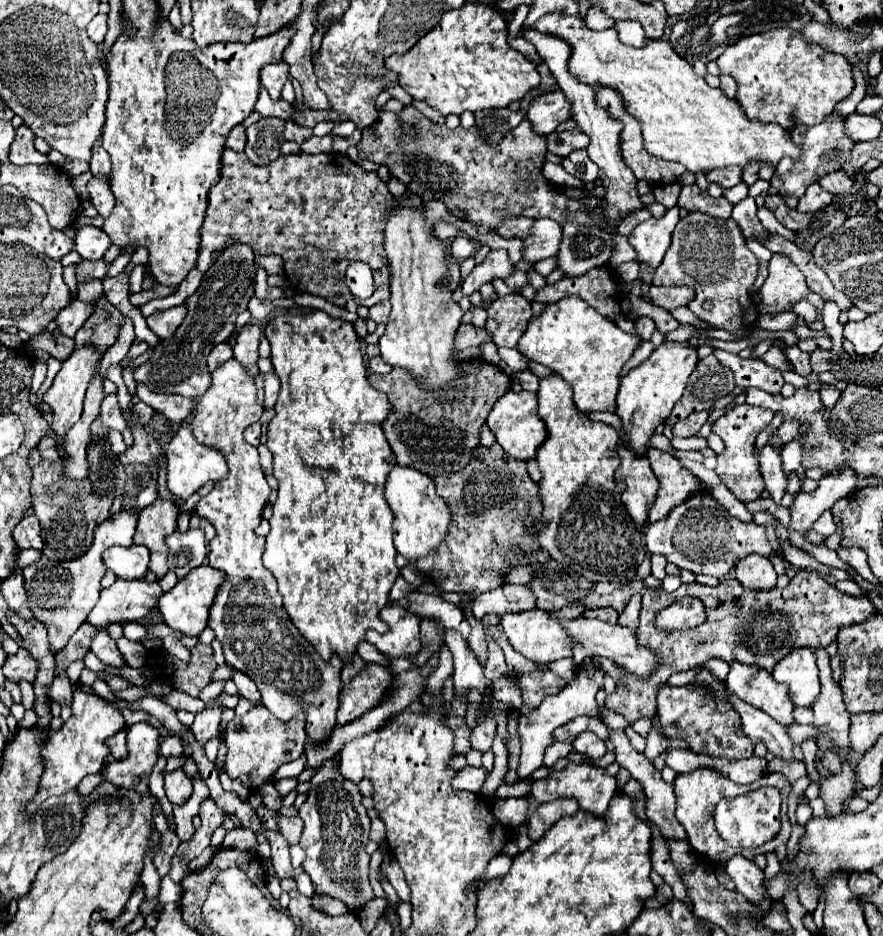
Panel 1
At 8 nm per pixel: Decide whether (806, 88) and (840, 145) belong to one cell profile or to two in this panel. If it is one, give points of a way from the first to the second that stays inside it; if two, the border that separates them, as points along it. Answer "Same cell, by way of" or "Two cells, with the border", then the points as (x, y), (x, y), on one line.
Two cells, with the border (790, 132), (800, 124), (806, 126), (817, 125), (817, 123), (824, 121), (825, 117), (833, 114)

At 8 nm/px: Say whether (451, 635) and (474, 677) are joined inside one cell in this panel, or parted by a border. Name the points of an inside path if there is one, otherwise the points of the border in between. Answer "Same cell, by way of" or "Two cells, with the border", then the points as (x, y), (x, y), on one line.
Same cell, by way of (471, 670)

